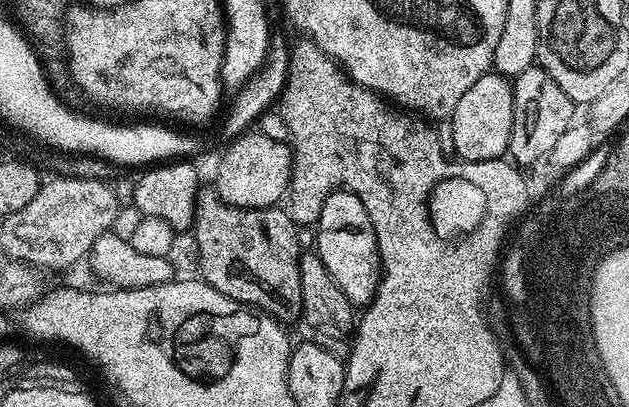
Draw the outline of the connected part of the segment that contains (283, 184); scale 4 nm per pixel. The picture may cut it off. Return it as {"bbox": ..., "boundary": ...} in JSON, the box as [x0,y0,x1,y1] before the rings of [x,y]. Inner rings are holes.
{"bbox":[215,131,293,209],"boundary":[[[246,131],[234,137],[225,146],[225,154],[217,165],[217,182],[215,188],[217,196],[229,205],[243,207],[244,209],[267,209],[278,204],[277,201],[286,196],[289,187],[289,177],[293,174],[293,151],[284,141],[267,139],[260,131]]]}

